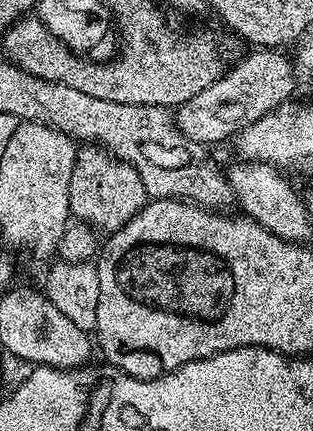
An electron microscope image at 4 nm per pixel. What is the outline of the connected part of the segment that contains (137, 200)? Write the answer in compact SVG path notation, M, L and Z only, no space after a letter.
M82 145L78 147L78 156L72 169L68 201L71 216L75 220L93 225L99 232L113 233L146 206L148 196L140 175L136 173L136 169L132 169L132 165L111 155L105 147Z

